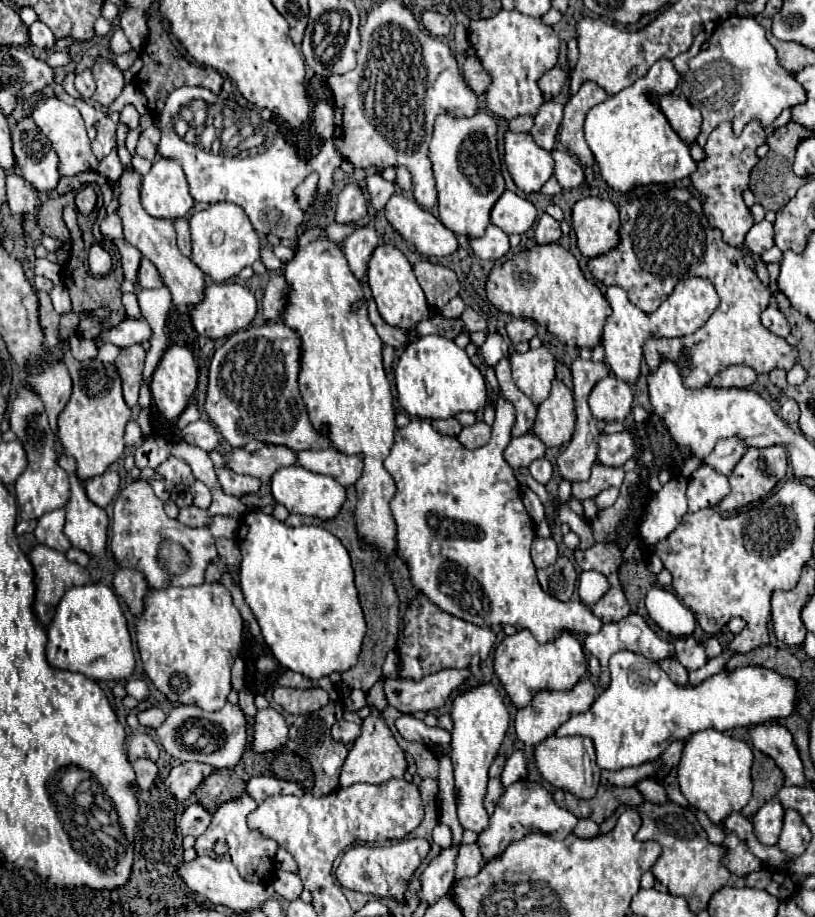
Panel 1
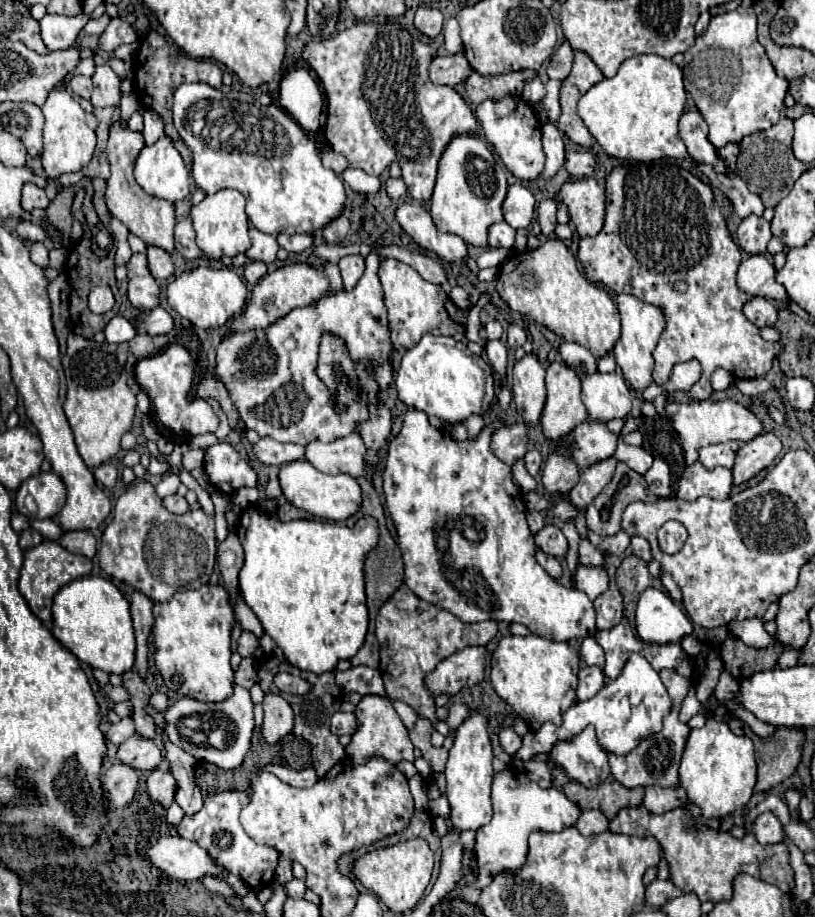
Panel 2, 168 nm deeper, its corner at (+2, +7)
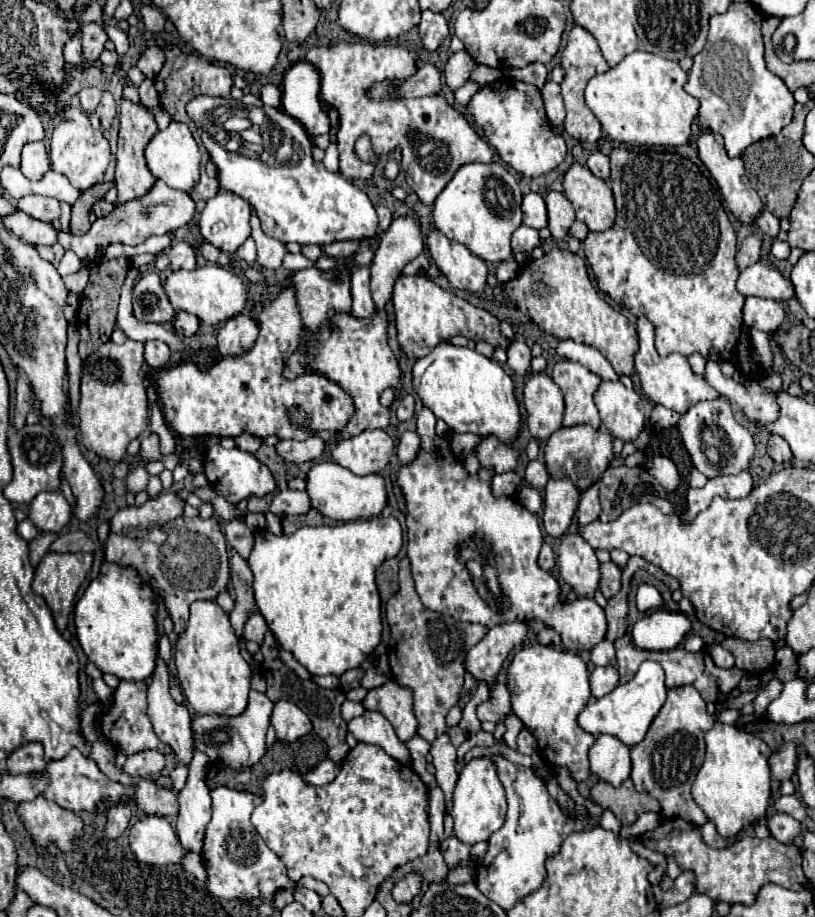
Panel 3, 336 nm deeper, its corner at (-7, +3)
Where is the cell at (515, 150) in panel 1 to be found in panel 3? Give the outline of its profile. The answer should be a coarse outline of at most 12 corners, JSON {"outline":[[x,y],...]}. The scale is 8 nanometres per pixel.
{"outline":[[514,78],[468,102],[498,156],[524,176],[566,156],[540,90]]}

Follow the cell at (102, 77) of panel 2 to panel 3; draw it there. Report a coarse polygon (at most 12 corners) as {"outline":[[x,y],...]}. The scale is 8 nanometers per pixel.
{"outline":[[104,92],[96,114],[102,130],[110,130],[116,116],[116,102]]}

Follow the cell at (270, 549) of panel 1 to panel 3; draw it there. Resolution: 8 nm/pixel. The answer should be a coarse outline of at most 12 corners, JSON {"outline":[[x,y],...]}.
{"outline":[[396,518],[260,530],[256,606],[310,674],[380,644]]}

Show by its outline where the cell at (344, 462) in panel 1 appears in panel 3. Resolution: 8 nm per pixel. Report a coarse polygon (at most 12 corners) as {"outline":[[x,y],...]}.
{"outline":[[384,430],[340,440],[332,460],[354,474],[380,472],[394,452]]}

